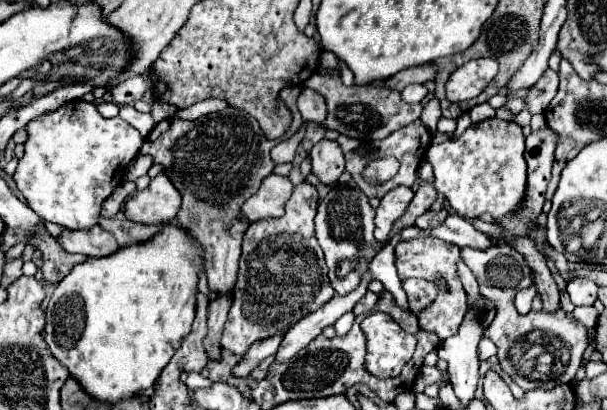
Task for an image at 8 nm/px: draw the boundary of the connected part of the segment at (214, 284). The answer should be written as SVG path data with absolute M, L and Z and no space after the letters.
M227 107L221 113L203 115L195 121L173 119L157 123L139 151L163 165L167 177L183 197L177 223L207 249L205 275L211 299L219 293L229 293L235 285L243 235L249 227L241 207L259 189L261 179L273 173L275 163L269 151L275 145L277 141L269 141L251 115Z

